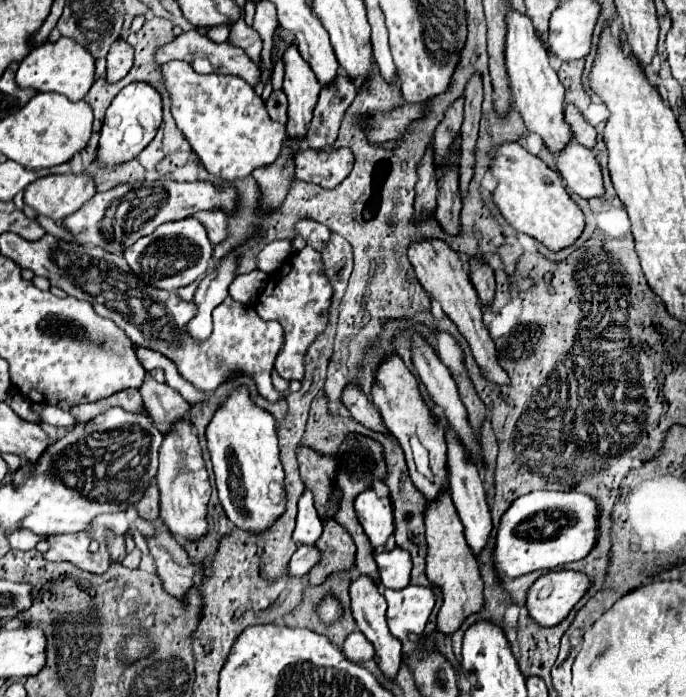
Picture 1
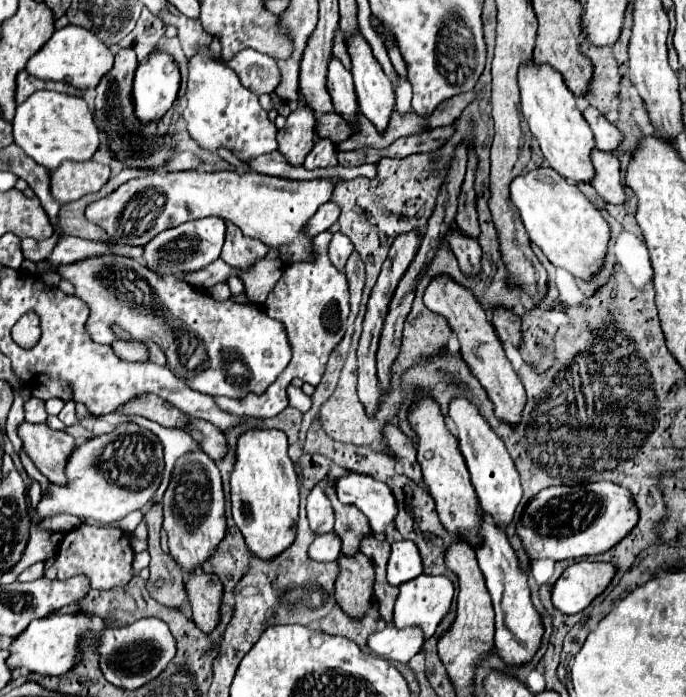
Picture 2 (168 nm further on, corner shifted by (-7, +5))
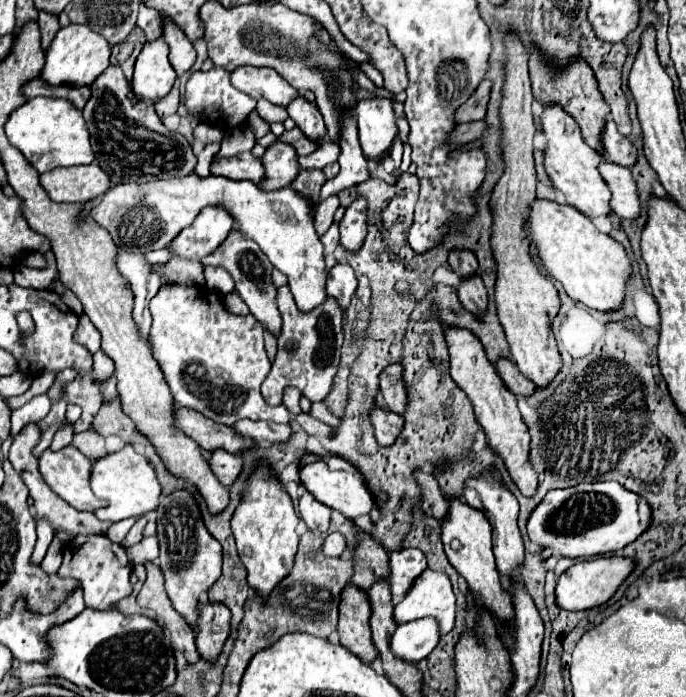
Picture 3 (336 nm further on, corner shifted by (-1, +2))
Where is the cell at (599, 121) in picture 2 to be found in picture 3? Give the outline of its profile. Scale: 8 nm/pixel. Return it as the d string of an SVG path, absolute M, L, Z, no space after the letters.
M611 118L605 120L605 128L601 132L601 144L603 144L603 160L609 160L613 164L621 166L633 166L637 160L637 150L635 146L617 132L617 126Z

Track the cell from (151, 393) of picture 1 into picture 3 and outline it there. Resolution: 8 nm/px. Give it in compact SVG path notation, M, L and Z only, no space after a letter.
M213 450L211 452L211 458L209 458L209 466L211 466L211 472L217 476L217 480L223 484L223 486L229 486L241 472L241 458L237 454L229 454L227 450Z

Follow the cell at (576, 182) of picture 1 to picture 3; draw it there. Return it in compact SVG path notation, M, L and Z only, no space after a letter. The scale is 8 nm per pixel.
M601 162L599 164L599 174L607 182L611 190L611 210L619 218L635 218L639 214L639 198L637 198L637 188L635 180L629 172L629 168L619 166L619 164L609 164Z

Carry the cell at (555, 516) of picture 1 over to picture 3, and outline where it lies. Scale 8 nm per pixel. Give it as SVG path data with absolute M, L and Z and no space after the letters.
M583 482L577 486L565 488L565 490L549 490L545 494L545 498L539 502L539 506L531 512L531 516L527 520L527 534L529 534L531 542L543 546L555 558L559 558L559 556L591 558L591 556L609 554L619 548L625 548L637 536L641 536L645 526L649 526L649 520L651 520L649 504L641 496L623 488L621 484L617 484L617 482Z

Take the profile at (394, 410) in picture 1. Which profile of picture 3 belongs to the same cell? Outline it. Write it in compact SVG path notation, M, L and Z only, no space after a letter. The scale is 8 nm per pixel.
M445 496L445 500L449 504L449 510L445 518L441 520L441 540L445 544L449 562L465 578L479 606L485 606L491 614L495 614L501 620L513 618L513 604L511 604L509 594L501 586L501 578L495 566L495 556L491 552L491 522L481 510L471 508L459 496Z

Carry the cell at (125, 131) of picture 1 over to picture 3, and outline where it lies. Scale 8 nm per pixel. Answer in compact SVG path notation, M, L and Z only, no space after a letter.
M159 38L155 42L147 42L137 56L131 88L141 100L149 100L155 104L171 92L177 74L167 54L169 46Z

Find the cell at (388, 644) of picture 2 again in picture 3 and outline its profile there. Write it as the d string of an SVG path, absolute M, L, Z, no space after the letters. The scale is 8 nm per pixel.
M421 618L409 624L397 626L397 630L391 636L389 648L393 656L405 662L417 662L427 658L431 650L437 646L437 642L439 642L437 620Z

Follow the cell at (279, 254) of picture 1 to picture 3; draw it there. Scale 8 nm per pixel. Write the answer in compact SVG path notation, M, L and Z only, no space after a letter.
M329 196L327 200L323 200L317 210L315 210L315 230L321 236L325 230L329 230L329 226L333 224L333 216L339 208L339 198L337 196Z

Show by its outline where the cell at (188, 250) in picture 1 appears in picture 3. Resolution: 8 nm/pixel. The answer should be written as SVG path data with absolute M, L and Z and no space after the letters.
M203 208L197 220L173 238L167 250L177 258L201 260L219 248L231 228L233 218L223 208Z

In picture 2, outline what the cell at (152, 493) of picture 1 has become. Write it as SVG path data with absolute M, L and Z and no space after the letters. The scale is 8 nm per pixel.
M153 505L147 511L145 521L149 527L149 549L147 551L151 555L151 563L149 563L151 577L147 579L147 591L161 605L169 605L169 609L173 607L173 609L183 611L189 605L185 583L183 583L183 571L175 567L175 561L167 553L163 553L159 545L159 531L163 523L161 505Z

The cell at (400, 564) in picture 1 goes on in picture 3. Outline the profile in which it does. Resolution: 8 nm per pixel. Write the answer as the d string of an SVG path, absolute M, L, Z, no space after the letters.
M401 548L389 552L389 584L393 592L393 600L401 602L405 598L405 590L411 588L413 580L427 568L425 556L417 548Z

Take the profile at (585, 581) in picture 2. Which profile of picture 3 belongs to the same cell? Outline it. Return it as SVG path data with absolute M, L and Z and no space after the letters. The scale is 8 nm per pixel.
M619 556L577 562L569 570L565 570L557 580L557 588L555 588L557 606L563 610L587 610L587 608L601 606L615 594L615 590L629 576L631 570L633 570L633 560L619 558Z

